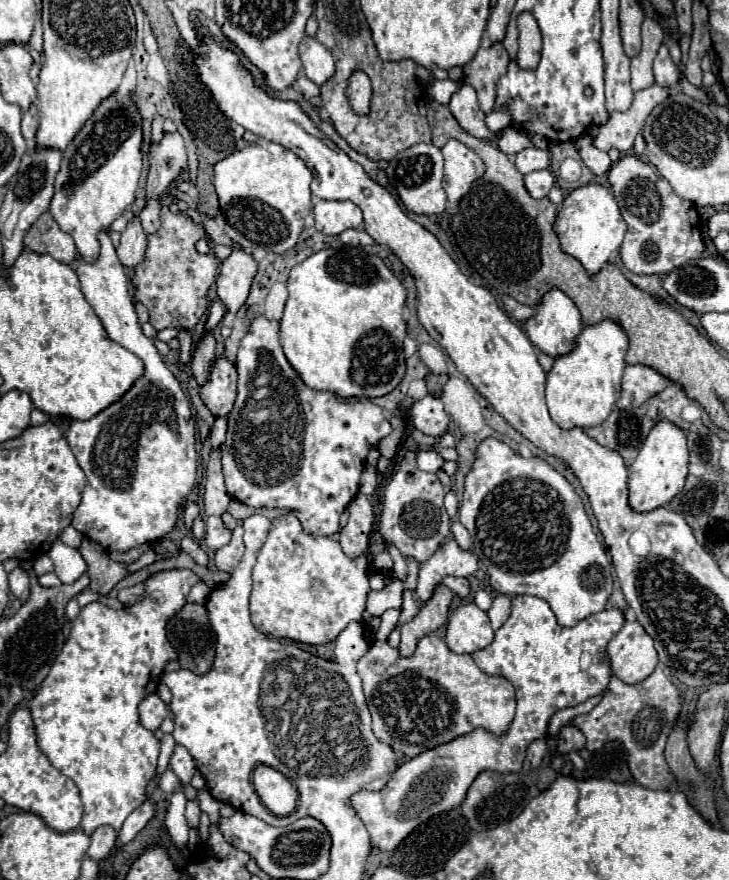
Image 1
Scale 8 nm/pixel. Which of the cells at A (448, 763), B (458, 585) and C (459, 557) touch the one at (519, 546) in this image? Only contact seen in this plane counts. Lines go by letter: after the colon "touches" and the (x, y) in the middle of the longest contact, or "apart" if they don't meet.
A: touches (554, 613)
B: apart
C: touches (476, 558)

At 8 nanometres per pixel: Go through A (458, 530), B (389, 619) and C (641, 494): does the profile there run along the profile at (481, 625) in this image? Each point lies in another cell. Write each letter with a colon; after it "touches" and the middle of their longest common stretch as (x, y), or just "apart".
A: apart
B: apart
C: apart

